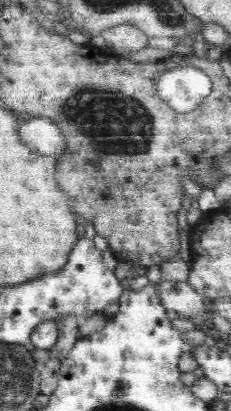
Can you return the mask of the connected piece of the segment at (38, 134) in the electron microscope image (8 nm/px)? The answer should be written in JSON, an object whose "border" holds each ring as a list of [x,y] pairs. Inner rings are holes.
{"border":[[[31,117],[19,124],[19,137],[33,152],[54,157],[65,150],[63,134],[57,124],[47,117]]]}

